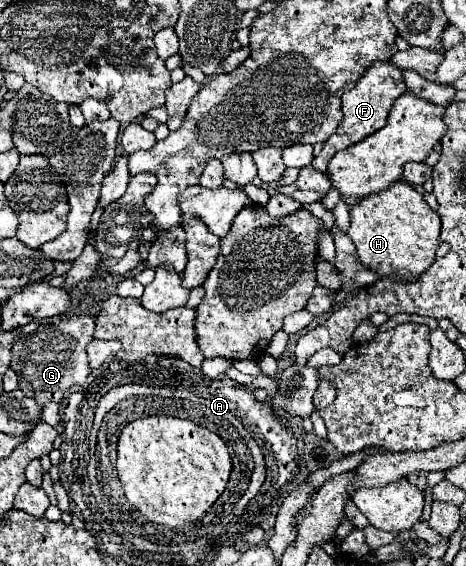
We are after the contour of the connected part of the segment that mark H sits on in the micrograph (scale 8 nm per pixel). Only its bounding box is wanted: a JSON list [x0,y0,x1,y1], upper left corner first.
[348,180,440,282]

